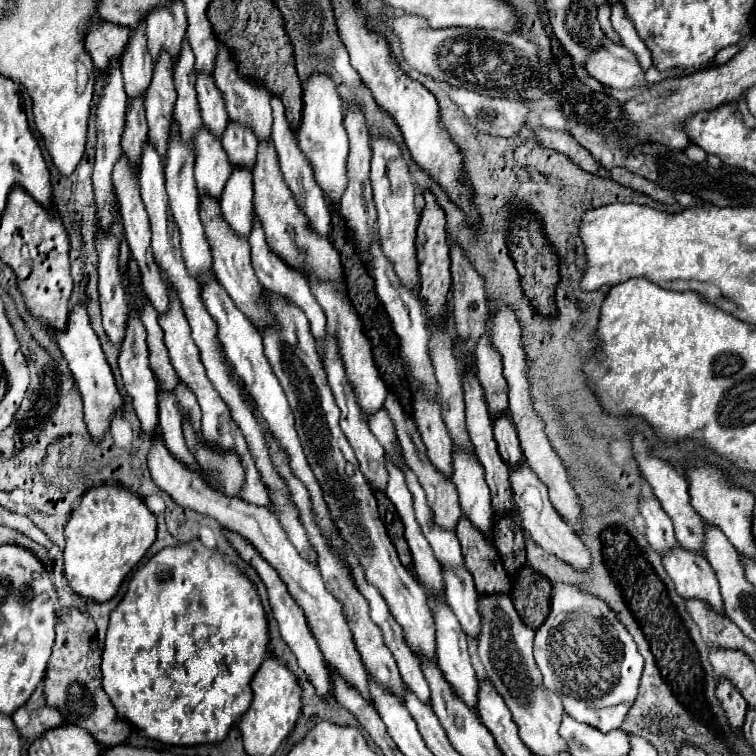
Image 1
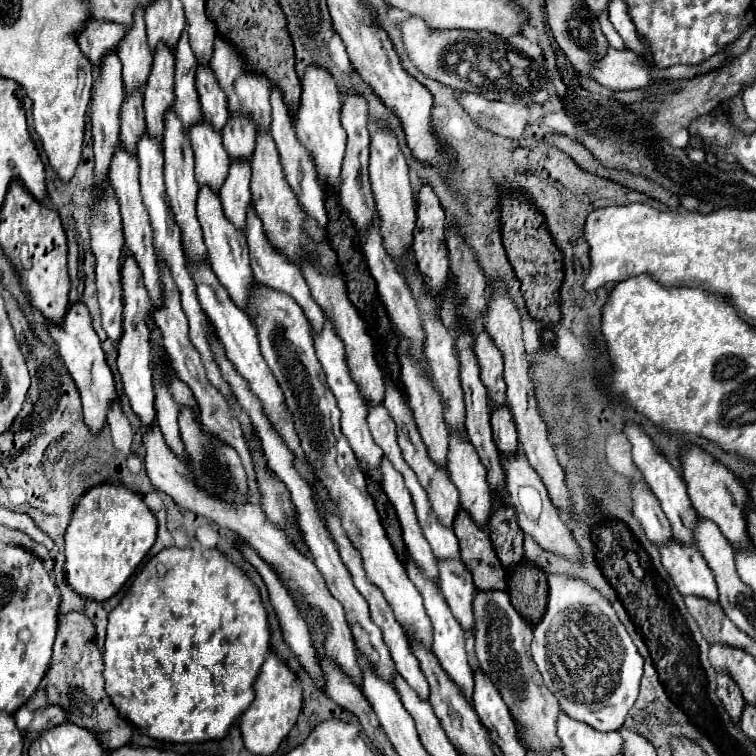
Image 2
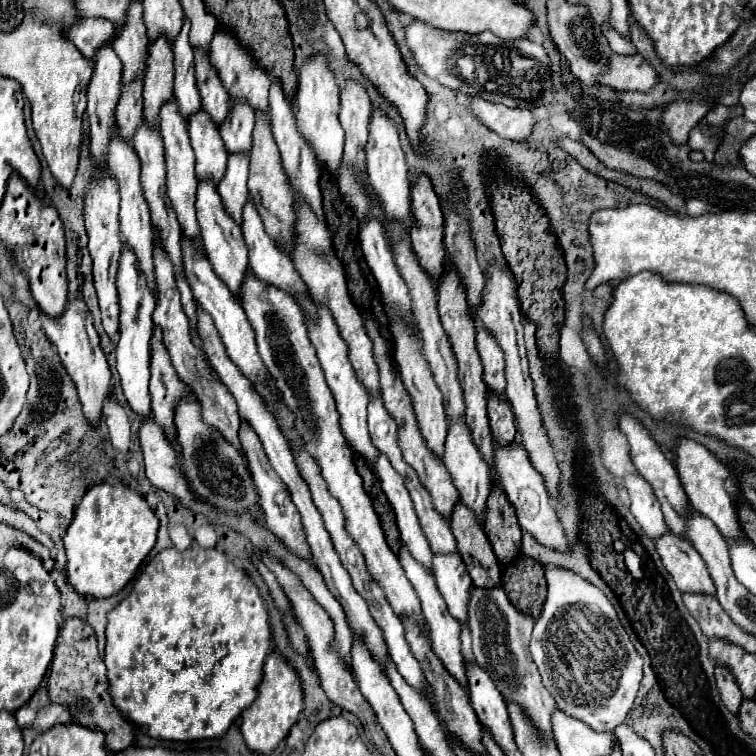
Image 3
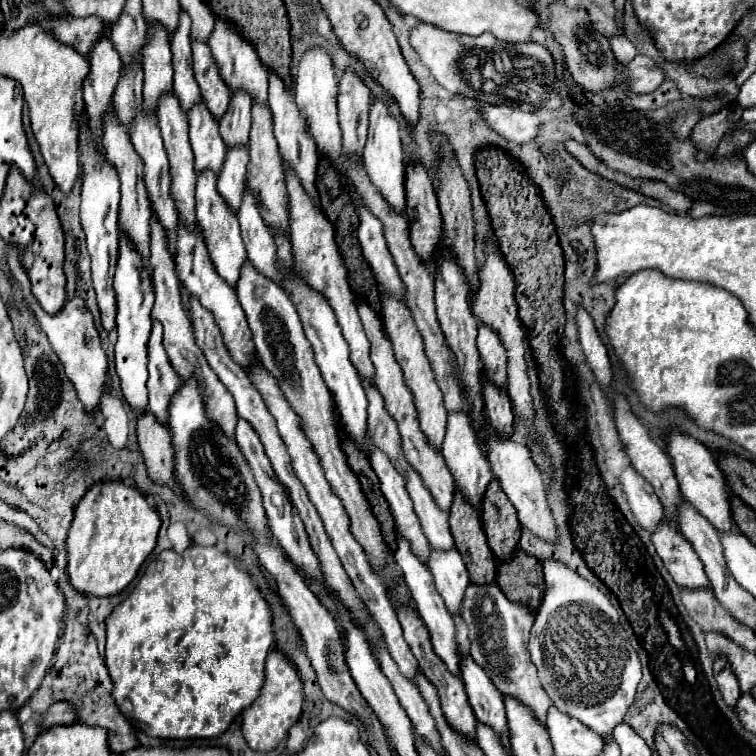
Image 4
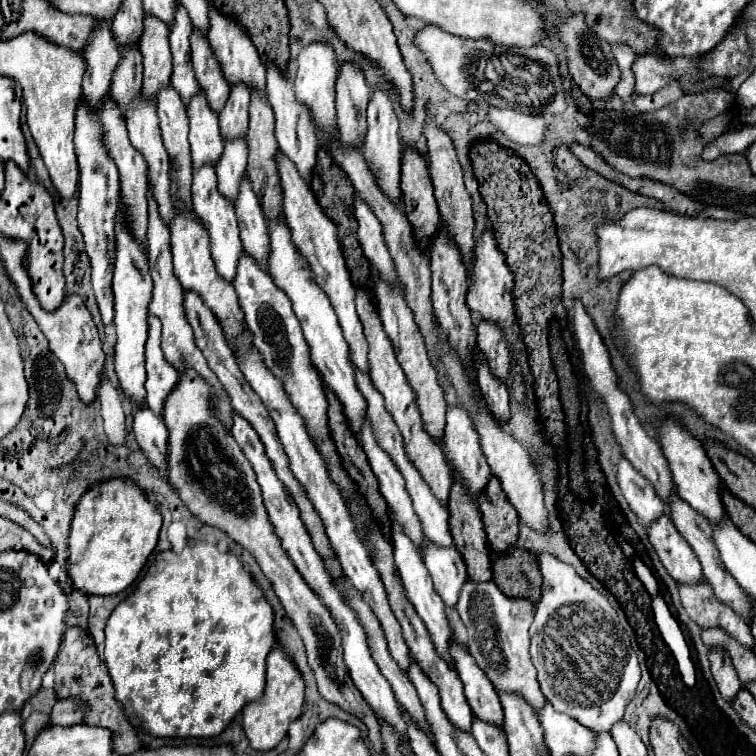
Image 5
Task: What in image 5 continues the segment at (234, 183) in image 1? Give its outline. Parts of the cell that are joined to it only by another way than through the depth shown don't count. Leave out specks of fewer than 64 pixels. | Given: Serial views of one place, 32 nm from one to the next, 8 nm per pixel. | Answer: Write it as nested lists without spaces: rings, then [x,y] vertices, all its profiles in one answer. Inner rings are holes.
[[[224,140],[224,152],[216,162],[216,176],[218,190],[228,200],[234,200],[238,194],[238,182],[246,172],[246,158],[248,148],[244,140]]]

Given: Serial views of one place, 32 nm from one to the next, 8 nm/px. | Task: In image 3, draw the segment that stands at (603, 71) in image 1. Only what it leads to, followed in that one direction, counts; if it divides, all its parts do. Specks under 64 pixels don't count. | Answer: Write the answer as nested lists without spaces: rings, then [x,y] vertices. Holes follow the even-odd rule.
[[[612,54],[610,70],[602,78],[602,84],[614,90],[632,90],[632,92],[648,92],[658,82],[660,82],[660,74],[640,54],[636,56]]]

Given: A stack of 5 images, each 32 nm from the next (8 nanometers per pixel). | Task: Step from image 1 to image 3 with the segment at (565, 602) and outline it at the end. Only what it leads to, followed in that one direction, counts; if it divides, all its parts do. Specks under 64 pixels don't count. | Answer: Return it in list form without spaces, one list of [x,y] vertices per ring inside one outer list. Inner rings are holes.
[[[546,566],[544,574],[548,582],[548,594],[544,608],[536,618],[530,640],[530,654],[538,666],[542,684],[548,692],[552,692],[558,710],[566,712],[576,720],[582,720],[596,732],[612,732],[618,724],[624,722],[626,714],[634,704],[638,684],[642,680],[642,658],[632,646],[626,630],[618,620],[616,608],[604,596],[604,592],[600,592],[596,586],[588,584],[584,578],[572,574],[566,568]]]

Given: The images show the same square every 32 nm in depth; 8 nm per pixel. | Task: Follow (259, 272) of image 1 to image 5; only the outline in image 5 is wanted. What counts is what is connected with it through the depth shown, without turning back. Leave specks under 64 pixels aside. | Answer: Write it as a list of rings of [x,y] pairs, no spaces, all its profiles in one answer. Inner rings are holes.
[[[248,178],[240,180],[240,192],[234,200],[234,210],[240,226],[240,238],[244,250],[260,262],[264,270],[268,270],[268,228],[266,218],[260,208],[258,196],[252,192]]]

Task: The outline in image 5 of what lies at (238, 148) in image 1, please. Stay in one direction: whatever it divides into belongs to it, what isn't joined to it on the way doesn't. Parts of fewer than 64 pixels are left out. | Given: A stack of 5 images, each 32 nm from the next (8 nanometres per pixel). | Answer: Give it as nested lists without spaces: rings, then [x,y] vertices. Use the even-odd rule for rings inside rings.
[[[236,84],[220,112],[220,132],[224,138],[244,138],[248,130],[248,88]]]

